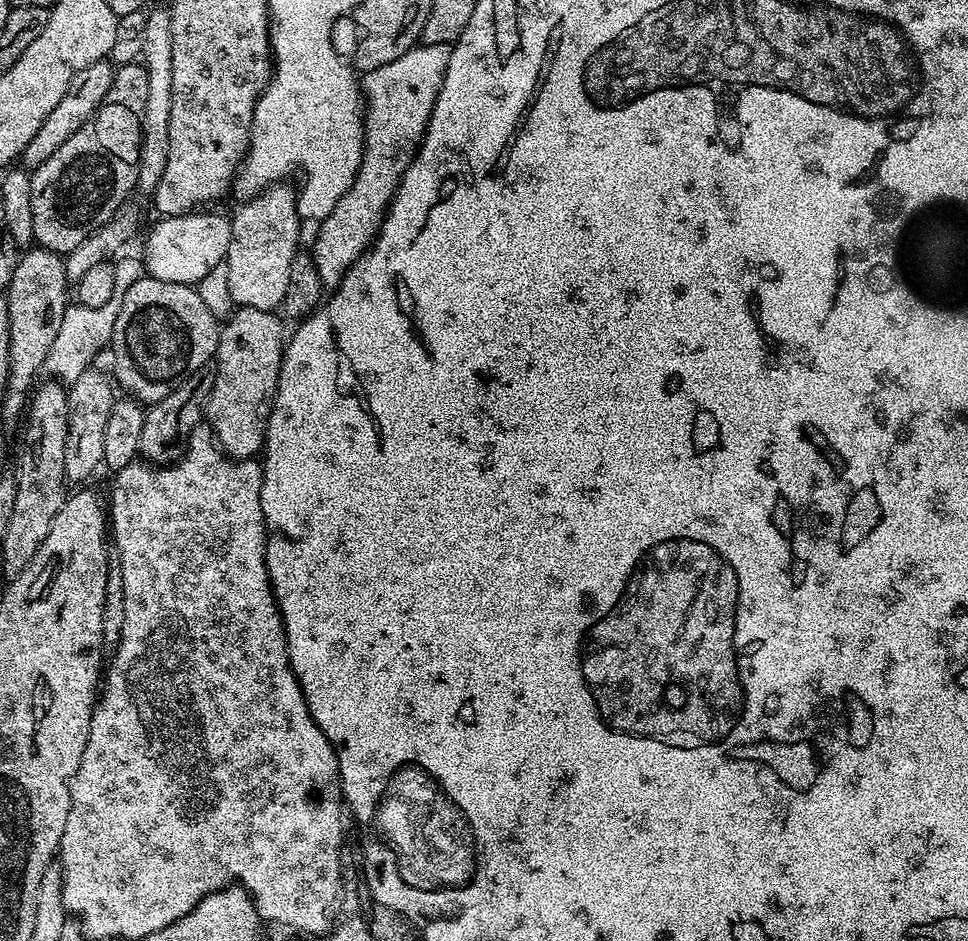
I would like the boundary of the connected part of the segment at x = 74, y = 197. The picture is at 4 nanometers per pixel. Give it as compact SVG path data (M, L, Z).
M136 62L136 64L119 65L116 68L114 82L110 86L102 106L98 106L96 113L82 126L82 130L78 130L78 134L70 134L70 138L66 142L62 142L62 146L58 146L58 150L54 150L54 154L50 154L50 158L46 158L46 162L42 162L42 166L38 166L31 173L30 210L34 213L34 241L39 247L48 248L52 252L61 254L72 252L74 246L78 246L78 242L82 242L87 236L98 231L106 222L110 222L110 218L114 218L116 211L126 203L129 199L128 191L133 191L136 188L136 166L140 162L140 134L142 132L142 114L145 110L146 69L143 63Z

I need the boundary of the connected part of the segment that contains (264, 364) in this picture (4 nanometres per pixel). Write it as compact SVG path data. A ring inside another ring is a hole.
M237 307L232 315L223 321L220 340L216 343L214 357L216 377L208 395L206 422L212 428L212 433L216 435L216 443L220 445L224 455L233 460L253 459L264 447L264 431L268 429L272 400L276 396L280 367L286 347L285 321L276 315L275 311Z

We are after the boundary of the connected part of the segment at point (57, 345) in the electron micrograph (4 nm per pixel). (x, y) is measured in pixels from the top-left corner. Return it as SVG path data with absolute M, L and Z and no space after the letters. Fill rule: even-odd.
M121 255L115 261L116 277L114 278L114 298L106 302L106 306L91 308L73 303L62 318L62 330L58 330L58 338L54 338L54 346L46 358L44 368L49 372L49 377L55 378L60 382L71 382L78 378L83 371L93 367L94 359L100 351L107 349L112 343L114 334L114 322L118 322L118 310L122 310L122 298L134 282L145 275L146 269L143 259L139 255Z

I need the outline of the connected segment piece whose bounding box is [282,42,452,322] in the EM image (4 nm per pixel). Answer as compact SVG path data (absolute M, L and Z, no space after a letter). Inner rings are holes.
M421 42L402 54L402 58L394 58L394 62L386 66L363 73L362 95L366 101L364 157L350 190L342 194L338 206L334 206L331 214L319 221L316 264L304 250L300 250L290 266L290 282L286 282L282 305L283 315L289 321L292 319L292 322L299 322L311 316L325 299L324 284L340 284L349 266L371 248L372 241L380 231L384 213L404 177L404 171L416 157L416 150L424 138L451 53L451 44Z

